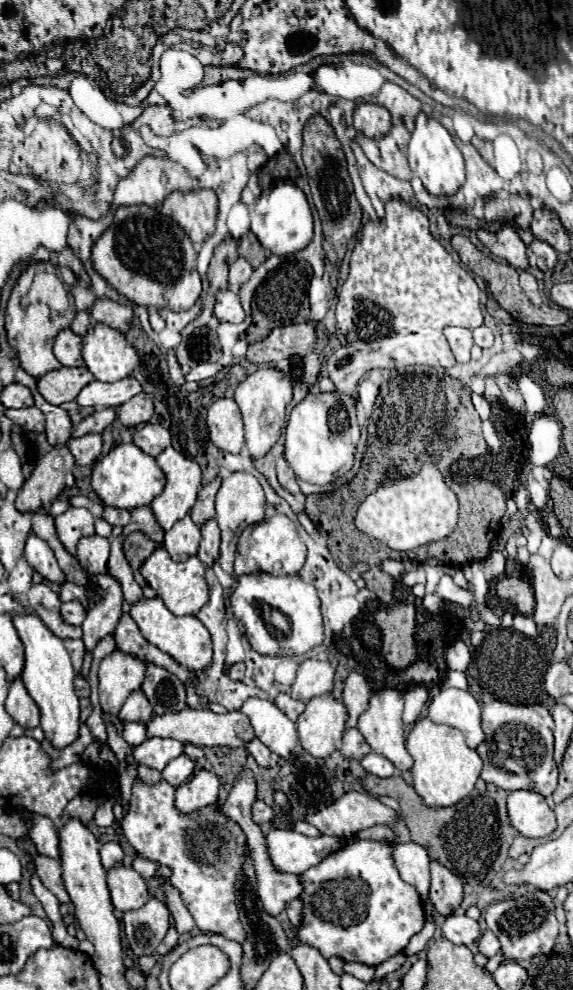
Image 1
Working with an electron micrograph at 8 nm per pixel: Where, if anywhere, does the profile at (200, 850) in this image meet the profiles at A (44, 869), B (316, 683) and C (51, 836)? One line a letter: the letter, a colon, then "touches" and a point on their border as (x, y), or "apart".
A: apart
B: apart
C: apart

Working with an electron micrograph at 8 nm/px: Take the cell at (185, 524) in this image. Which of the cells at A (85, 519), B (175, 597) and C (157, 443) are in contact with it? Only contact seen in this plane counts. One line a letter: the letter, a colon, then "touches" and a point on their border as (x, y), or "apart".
A: apart
B: touches (176, 560)
C: apart

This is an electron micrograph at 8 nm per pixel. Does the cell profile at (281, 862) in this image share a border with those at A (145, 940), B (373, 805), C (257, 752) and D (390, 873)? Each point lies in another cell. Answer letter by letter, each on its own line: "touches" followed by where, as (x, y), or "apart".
A: apart
B: touches (333, 836)
C: apart
D: touches (323, 859)

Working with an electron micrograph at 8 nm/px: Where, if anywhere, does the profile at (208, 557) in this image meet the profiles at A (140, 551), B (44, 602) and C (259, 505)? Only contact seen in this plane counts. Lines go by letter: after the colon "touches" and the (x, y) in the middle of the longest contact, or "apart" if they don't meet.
A: apart
B: apart
C: touches (220, 538)

